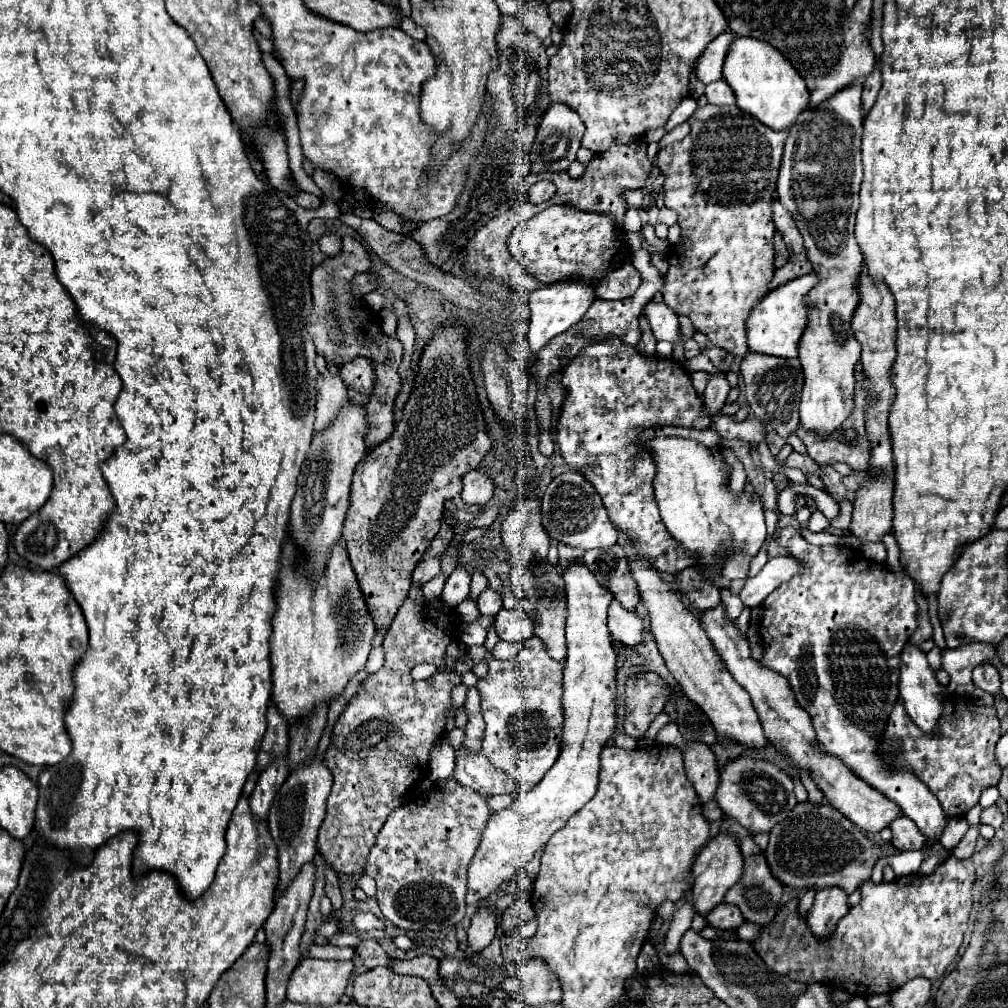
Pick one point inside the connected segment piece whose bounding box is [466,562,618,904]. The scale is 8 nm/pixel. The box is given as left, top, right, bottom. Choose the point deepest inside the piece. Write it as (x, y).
(512, 836)

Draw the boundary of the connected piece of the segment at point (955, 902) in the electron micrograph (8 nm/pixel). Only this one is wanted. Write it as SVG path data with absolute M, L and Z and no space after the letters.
M948 856L932 874L910 874L894 882L860 884L860 904L838 922L830 940L818 944L808 924L798 916L798 900L782 906L754 942L770 970L800 982L832 984L852 996L890 994L916 976L936 980L954 960L972 910L972 860Z

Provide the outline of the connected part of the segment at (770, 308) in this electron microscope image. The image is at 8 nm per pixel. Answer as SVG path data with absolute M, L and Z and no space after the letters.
M806 274L798 280L790 280L776 288L774 292L766 294L756 308L752 308L746 320L746 336L748 336L748 350L756 354L770 354L782 358L796 358L798 356L798 342L808 322L808 308L804 306L804 296L810 288L818 284L816 274Z

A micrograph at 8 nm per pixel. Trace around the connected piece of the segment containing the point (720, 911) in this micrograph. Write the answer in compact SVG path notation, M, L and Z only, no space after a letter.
M720 904L716 906L708 916L706 916L708 924L712 928L720 928L720 930L734 930L740 924L744 924L744 916L740 914L738 906L732 904Z

